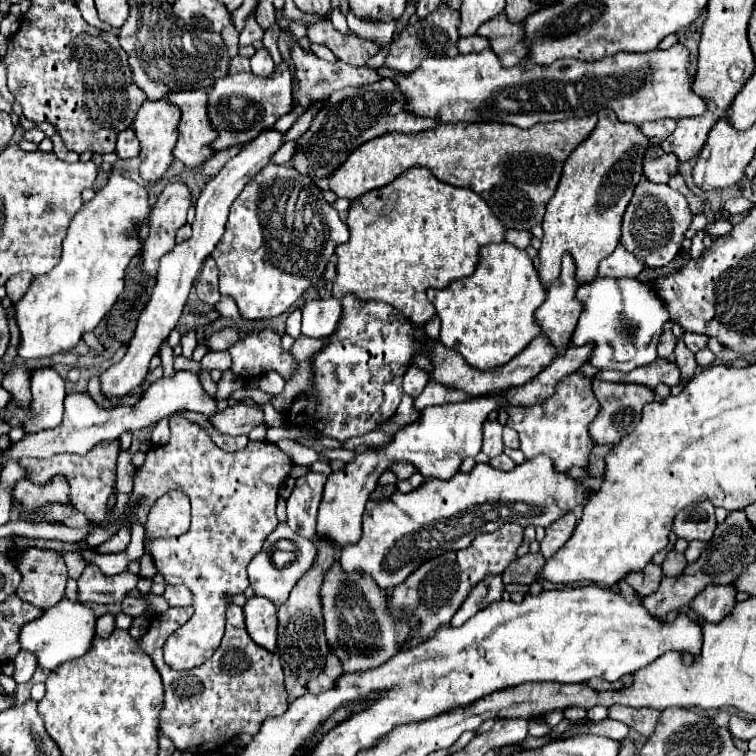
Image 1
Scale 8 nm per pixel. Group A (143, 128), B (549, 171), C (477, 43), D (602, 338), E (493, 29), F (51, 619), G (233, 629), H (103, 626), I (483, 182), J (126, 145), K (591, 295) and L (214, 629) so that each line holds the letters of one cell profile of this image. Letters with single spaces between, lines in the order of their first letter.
A
B I
C
D K
E
F
G
H
J
L

